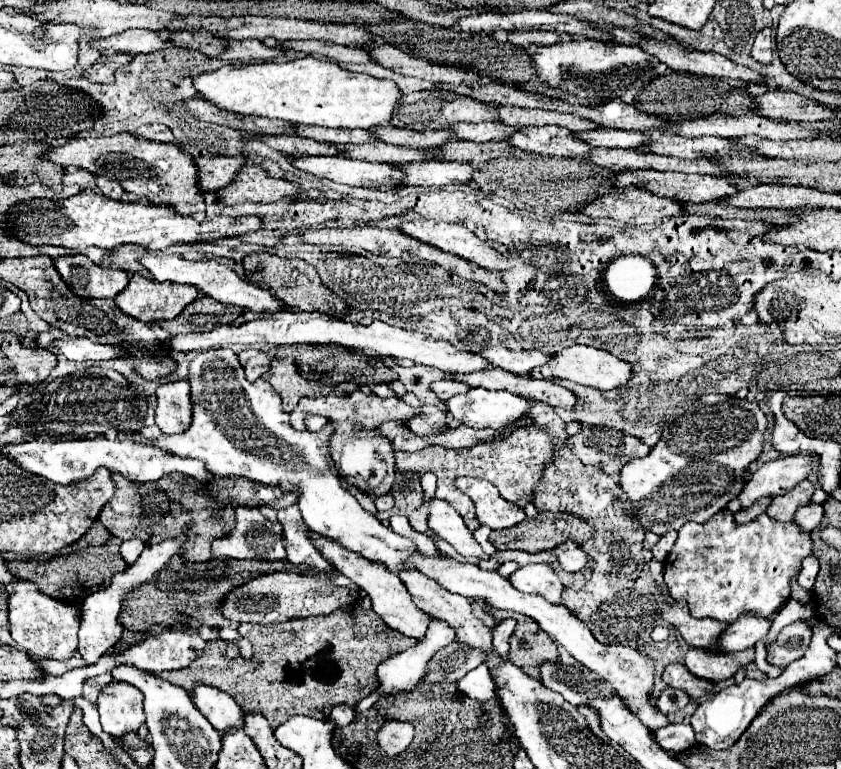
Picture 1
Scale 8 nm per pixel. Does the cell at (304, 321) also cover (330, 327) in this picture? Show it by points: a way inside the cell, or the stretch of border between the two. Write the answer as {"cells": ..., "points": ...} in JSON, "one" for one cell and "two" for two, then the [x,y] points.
{"cells":"one","points":[[315,327]]}

